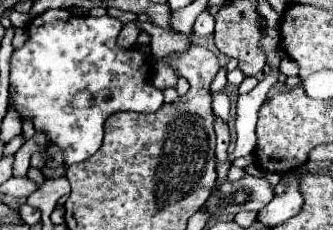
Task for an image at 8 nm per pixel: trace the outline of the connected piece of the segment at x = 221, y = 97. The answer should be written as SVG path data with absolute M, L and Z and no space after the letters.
M212 93L212 108L215 115L219 115L225 122L229 122L230 116L230 100L226 93Z

